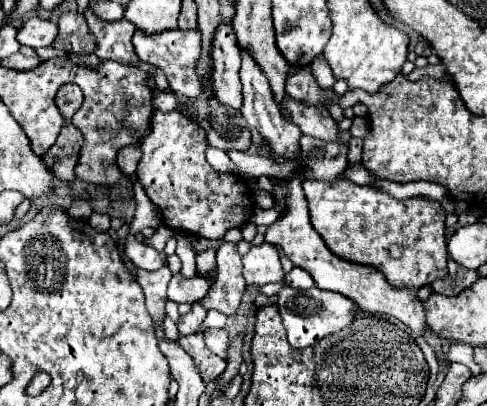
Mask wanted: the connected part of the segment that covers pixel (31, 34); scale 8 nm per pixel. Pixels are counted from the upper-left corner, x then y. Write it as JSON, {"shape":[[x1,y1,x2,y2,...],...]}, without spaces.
{"shape":[[41,18,27,20,17,32,19,44,35,48,35,50,43,46,51,46,55,38,57,38,57,24,53,24,51,20,41,20]]}

